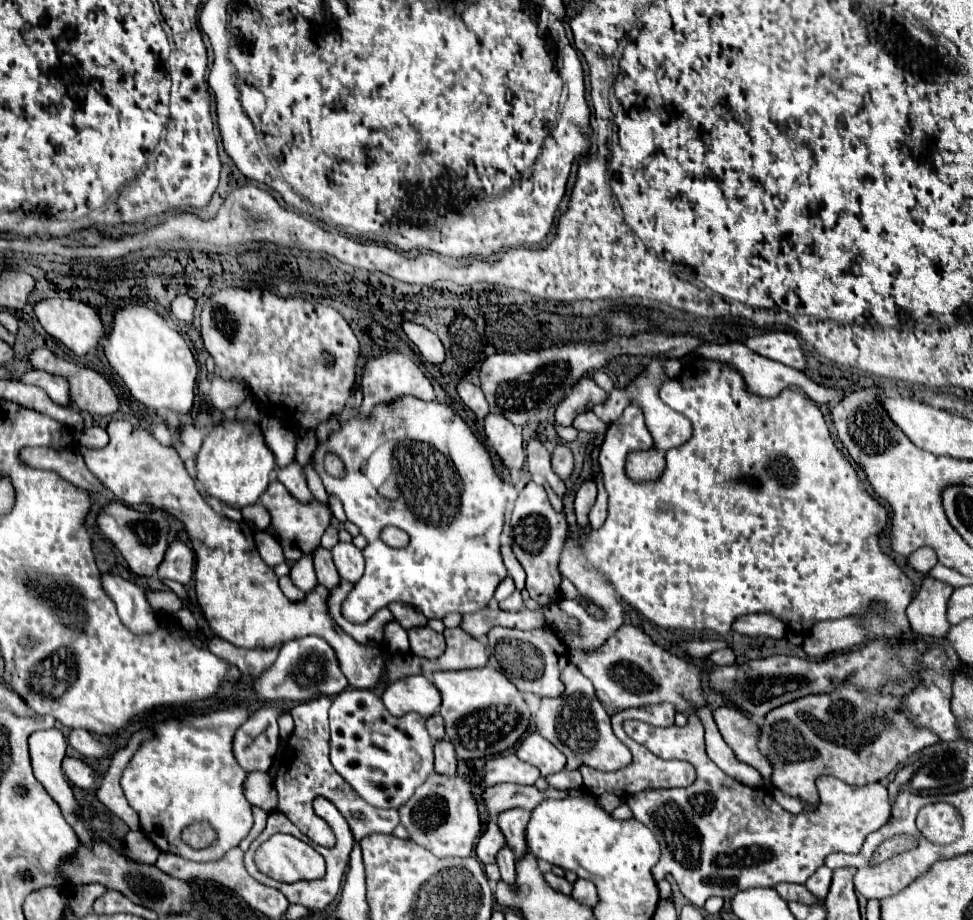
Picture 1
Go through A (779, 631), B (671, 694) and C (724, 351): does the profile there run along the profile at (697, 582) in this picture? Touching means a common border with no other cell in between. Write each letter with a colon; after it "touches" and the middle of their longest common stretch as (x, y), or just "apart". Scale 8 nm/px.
A: touches (758, 612)
B: touches (598, 647)
C: touches (747, 385)

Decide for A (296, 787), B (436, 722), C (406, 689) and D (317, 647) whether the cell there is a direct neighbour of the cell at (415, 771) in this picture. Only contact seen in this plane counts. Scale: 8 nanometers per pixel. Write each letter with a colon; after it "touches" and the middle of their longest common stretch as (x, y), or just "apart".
A: touches (341, 775)
B: touches (428, 731)
C: touches (400, 715)
D: touches (341, 691)

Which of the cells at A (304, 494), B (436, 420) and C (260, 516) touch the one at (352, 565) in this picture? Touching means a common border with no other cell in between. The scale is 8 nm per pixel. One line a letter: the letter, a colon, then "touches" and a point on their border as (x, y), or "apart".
A: apart
B: touches (364, 567)
C: apart

